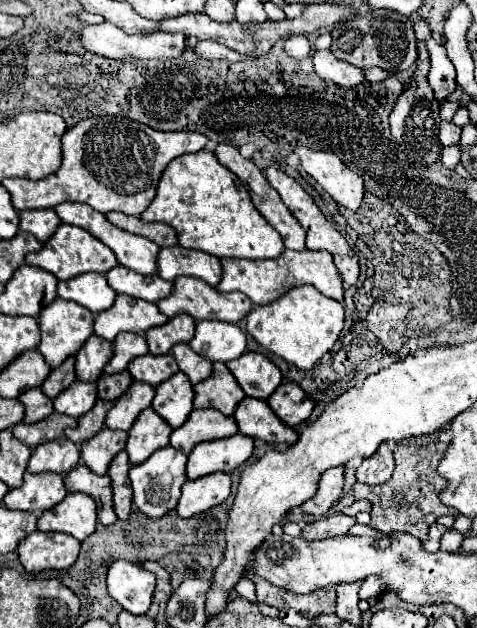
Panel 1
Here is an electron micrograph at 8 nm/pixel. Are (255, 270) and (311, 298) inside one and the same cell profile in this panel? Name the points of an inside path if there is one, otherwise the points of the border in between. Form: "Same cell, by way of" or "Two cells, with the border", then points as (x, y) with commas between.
Two cells, with the border (254, 305), (262, 306), (273, 303), (276, 299), (290, 291), (290, 289), (307, 284), (316, 287), (326, 297), (342, 303)

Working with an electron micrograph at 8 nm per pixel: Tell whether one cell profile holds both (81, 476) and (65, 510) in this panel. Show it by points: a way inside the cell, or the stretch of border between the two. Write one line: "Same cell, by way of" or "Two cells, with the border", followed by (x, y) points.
Two cells, with the border (67, 492), (80, 492), (92, 497), (92, 499), (94, 499), (94, 501), (96, 501), (97, 503), (98, 521)

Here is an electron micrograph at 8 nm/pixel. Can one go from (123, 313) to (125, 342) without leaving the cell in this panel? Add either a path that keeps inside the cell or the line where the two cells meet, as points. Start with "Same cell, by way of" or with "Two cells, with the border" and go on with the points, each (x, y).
Two cells, with the border (113, 342), (115, 341), (115, 338), (120, 333), (123, 332), (145, 334)

